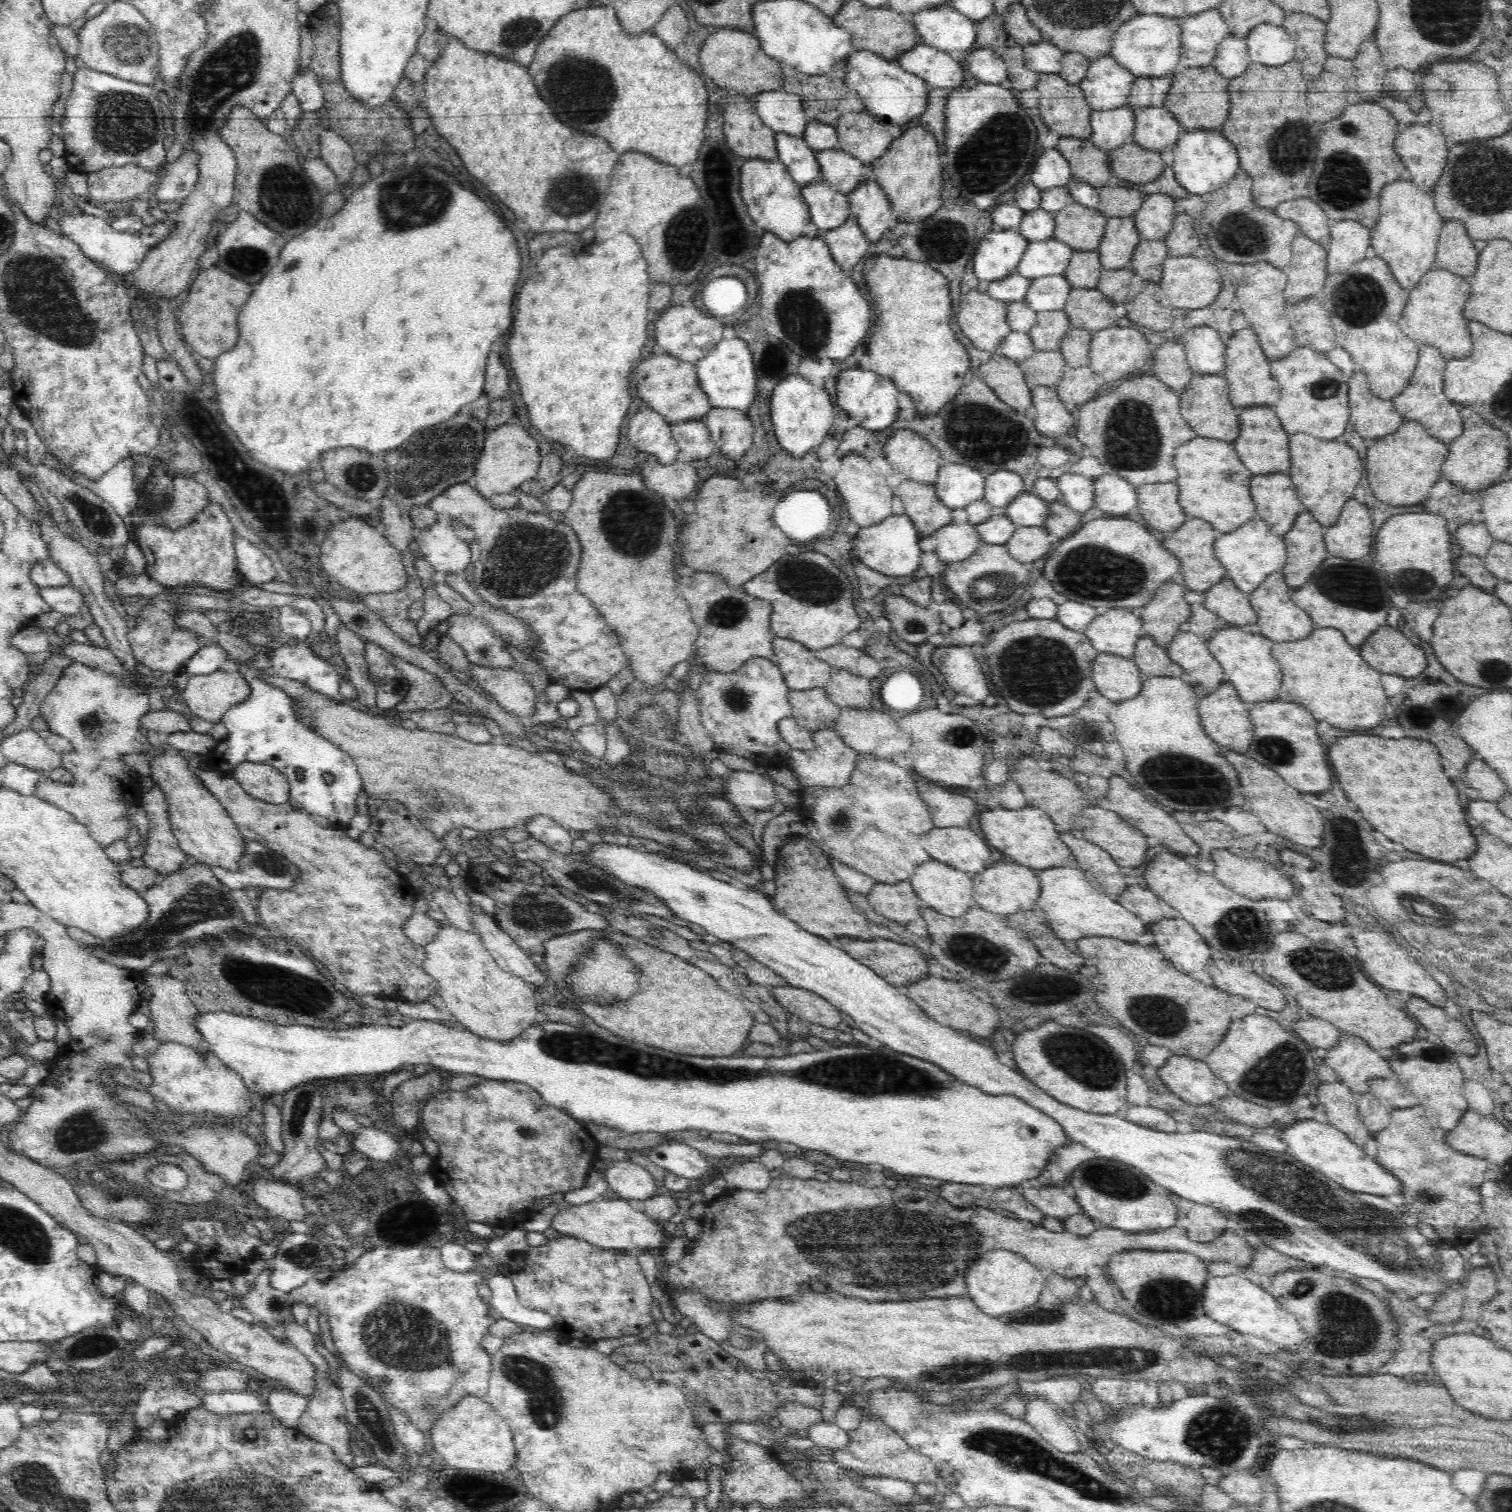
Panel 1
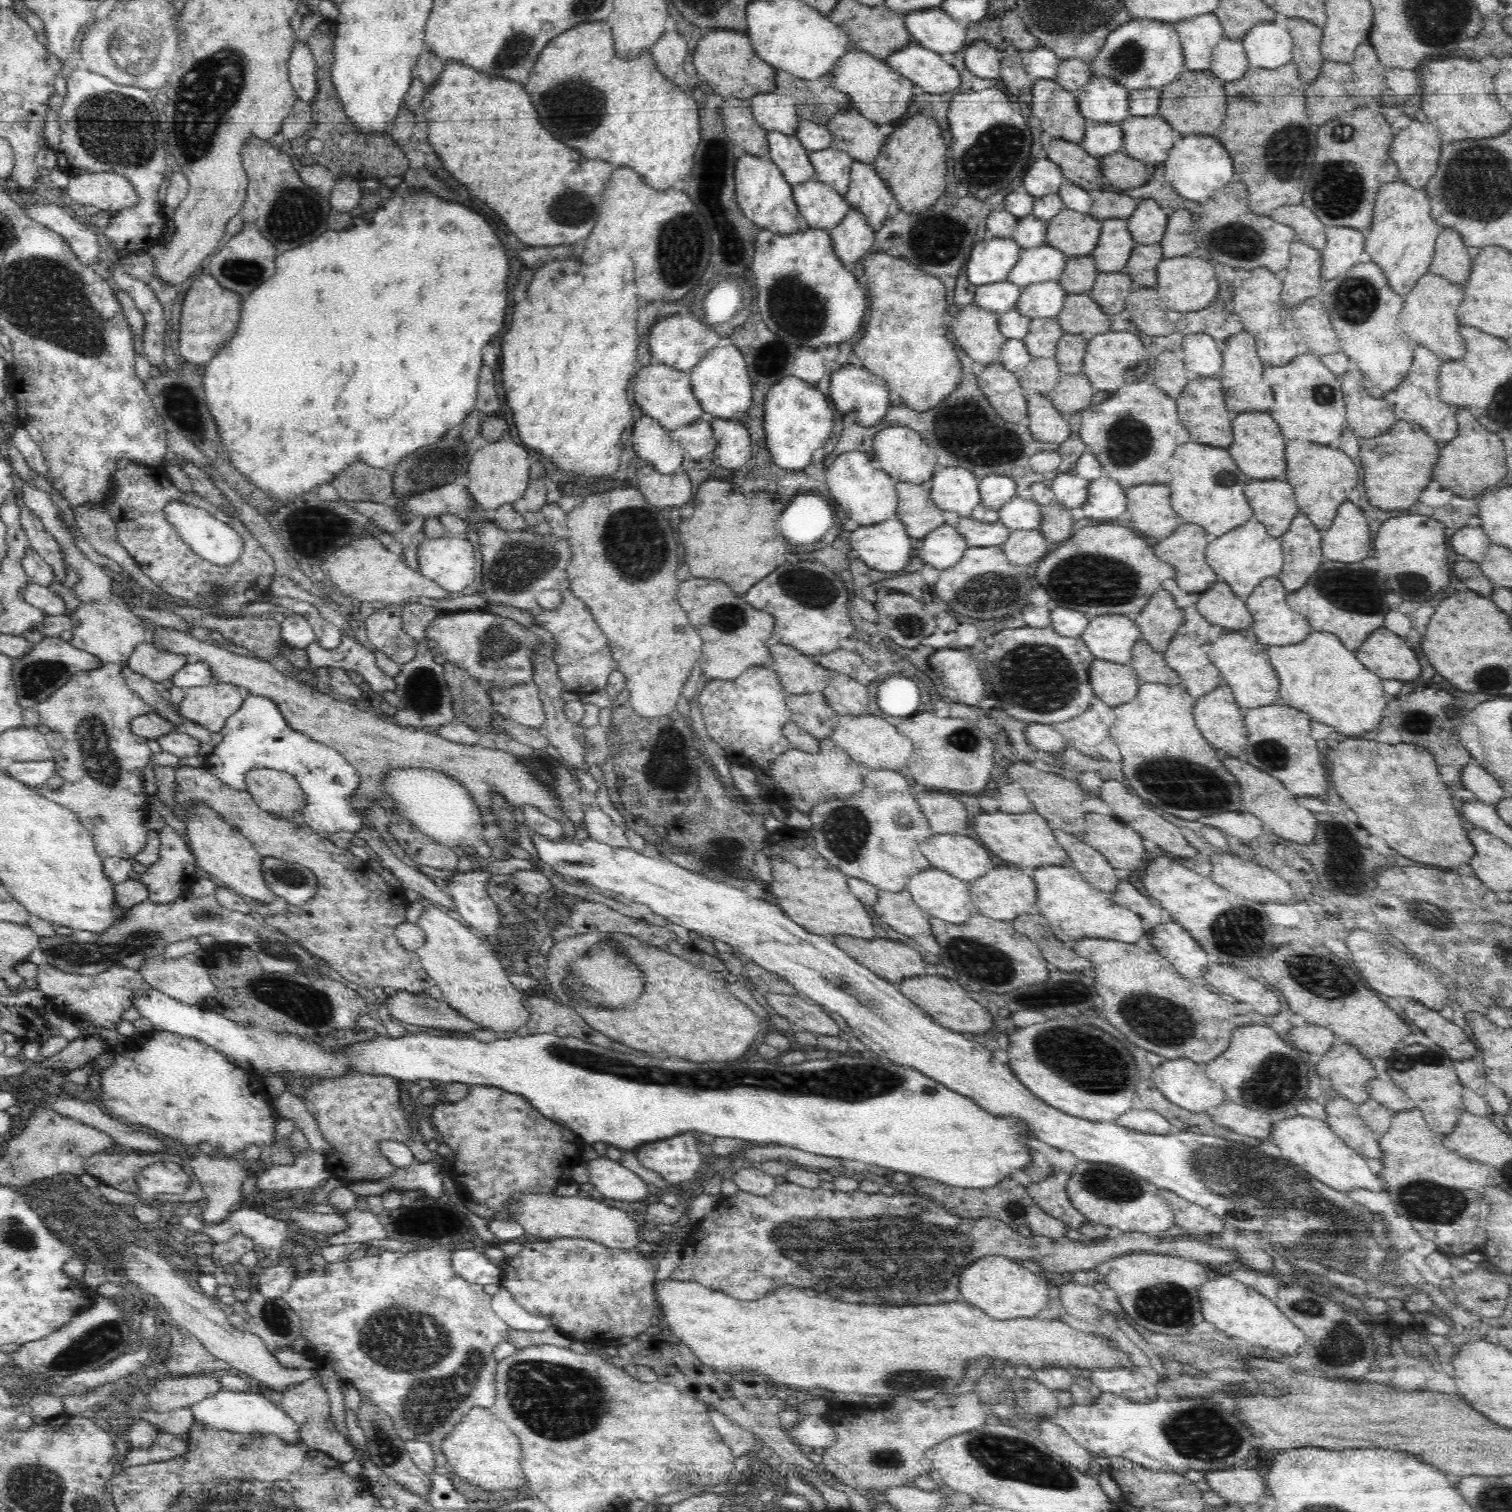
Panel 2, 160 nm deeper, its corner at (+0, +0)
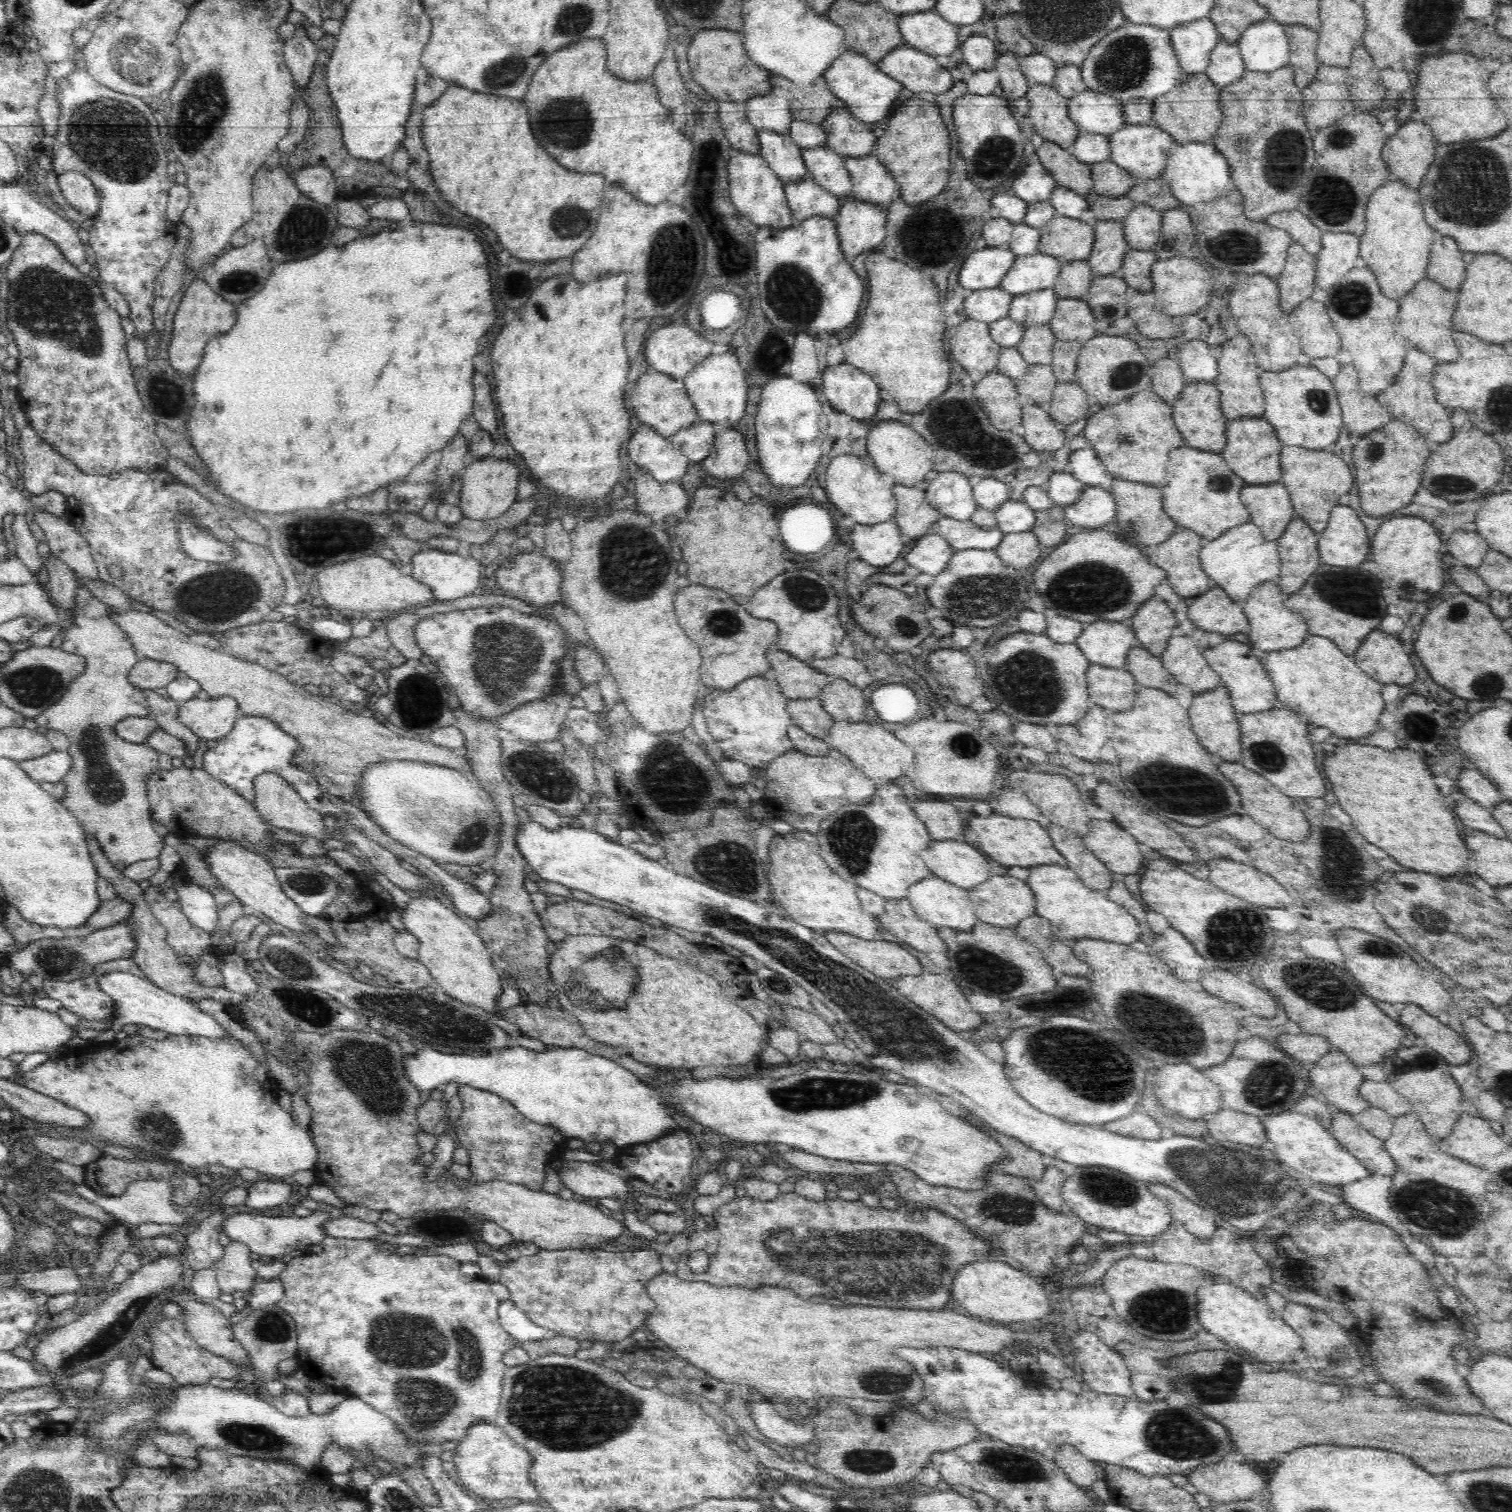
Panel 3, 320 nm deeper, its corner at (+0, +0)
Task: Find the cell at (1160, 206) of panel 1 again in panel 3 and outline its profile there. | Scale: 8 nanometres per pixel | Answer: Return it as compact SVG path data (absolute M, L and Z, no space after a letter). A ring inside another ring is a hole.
M1137 204L1125 219L1124 235L1128 248L1150 250L1161 239L1162 212L1146 204Z

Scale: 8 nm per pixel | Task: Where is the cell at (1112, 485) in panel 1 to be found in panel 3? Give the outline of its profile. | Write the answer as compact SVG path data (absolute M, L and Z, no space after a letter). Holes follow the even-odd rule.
M1087 486L1076 502L1063 506L1063 511L1071 526L1098 528L1115 520L1116 503L1111 492L1100 486Z

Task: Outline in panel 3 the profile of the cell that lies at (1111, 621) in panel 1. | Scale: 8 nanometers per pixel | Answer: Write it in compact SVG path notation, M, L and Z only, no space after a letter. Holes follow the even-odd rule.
M1100 620L1089 625L1086 624L1085 629L1078 636L1075 644L1091 664L1115 667L1116 669L1125 667L1128 652L1133 647L1142 646L1142 643L1136 639L1132 627L1125 626L1122 624L1122 621L1110 622L1108 620Z

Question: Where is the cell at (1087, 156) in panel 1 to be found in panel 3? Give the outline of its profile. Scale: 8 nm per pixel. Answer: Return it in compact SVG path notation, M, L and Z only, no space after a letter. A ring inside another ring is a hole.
M1044 141L1035 153L1042 167L1054 177L1059 187L1087 196L1094 186L1091 163L1080 162L1070 152L1055 142Z

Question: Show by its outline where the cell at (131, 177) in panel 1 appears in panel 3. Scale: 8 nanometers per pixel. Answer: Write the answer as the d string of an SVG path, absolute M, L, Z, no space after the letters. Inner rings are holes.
M68 171L58 175L57 178L62 196L67 201L67 207L88 217L98 212L100 197L88 177L80 172Z

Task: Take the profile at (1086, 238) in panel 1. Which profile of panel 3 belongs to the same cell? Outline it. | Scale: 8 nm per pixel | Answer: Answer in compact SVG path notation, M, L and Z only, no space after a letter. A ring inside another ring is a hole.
M1056 214L1052 219L1041 228L1037 252L1050 254L1062 263L1087 259L1095 241L1093 228L1078 218Z

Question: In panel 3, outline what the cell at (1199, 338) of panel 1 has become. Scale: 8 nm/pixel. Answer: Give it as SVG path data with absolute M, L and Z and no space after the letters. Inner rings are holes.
M1196 339L1174 348L1187 385L1192 382L1213 382L1218 376L1218 361L1212 352L1212 346Z

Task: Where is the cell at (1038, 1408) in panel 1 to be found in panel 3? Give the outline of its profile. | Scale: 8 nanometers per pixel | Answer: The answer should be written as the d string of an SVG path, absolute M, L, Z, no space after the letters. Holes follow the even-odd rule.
M1062 1444L1055 1451L1055 1463L1078 1486L1091 1488L1102 1473L1093 1460L1084 1456L1075 1446Z

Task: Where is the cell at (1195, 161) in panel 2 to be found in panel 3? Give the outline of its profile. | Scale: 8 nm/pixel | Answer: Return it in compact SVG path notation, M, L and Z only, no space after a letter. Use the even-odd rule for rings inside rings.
M1200 141L1172 145L1163 178L1171 194L1182 205L1188 206L1200 202L1211 202L1232 187L1228 160L1216 150L1212 142Z

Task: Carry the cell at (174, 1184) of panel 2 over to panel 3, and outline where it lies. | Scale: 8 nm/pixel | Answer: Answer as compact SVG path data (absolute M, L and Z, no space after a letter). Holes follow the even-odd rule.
M138 1180L130 1183L124 1194L121 1196L100 1196L88 1187L86 1184L74 1185L74 1192L78 1197L87 1199L88 1202L101 1206L107 1213L113 1214L120 1220L122 1224L126 1224L131 1228L137 1225L146 1224L146 1222L156 1222L156 1224L184 1224L189 1221L182 1214L178 1213L171 1202L172 1199L172 1183L164 1180Z

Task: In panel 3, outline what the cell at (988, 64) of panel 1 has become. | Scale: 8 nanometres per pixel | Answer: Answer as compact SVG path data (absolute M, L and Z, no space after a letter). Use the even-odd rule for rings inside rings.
M973 34L966 38L962 46L966 64L975 70L993 69L996 64L996 42L984 35Z

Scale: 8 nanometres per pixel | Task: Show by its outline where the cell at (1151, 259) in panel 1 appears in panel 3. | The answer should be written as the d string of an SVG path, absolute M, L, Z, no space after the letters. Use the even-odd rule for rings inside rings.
M1129 249L1124 257L1124 262L1116 274L1123 278L1127 285L1139 292L1151 292L1153 282L1151 279L1152 265L1159 258L1150 250Z

